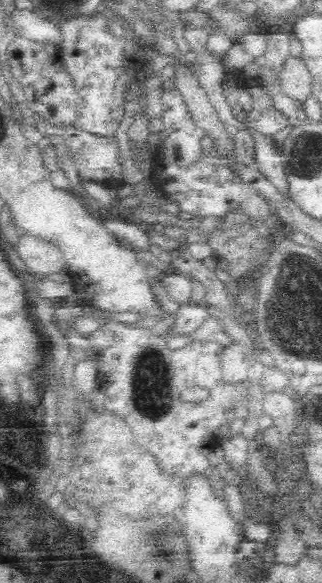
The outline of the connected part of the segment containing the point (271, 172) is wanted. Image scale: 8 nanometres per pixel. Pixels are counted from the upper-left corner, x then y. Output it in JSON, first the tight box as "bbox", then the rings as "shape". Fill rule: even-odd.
{"bbox":[250,129,293,202],"shape":[[[250,129],[250,131],[256,142],[255,160],[257,165],[259,165],[259,171],[269,180],[269,183],[275,188],[275,192],[279,196],[283,196],[283,200],[291,200],[293,202],[282,154],[275,150],[275,144],[273,144],[271,138],[262,136],[255,130]]]}

